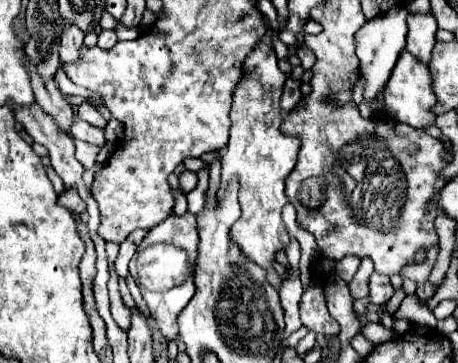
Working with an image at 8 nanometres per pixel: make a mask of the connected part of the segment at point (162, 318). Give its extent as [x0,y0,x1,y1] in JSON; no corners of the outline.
[129,253,195,341]

